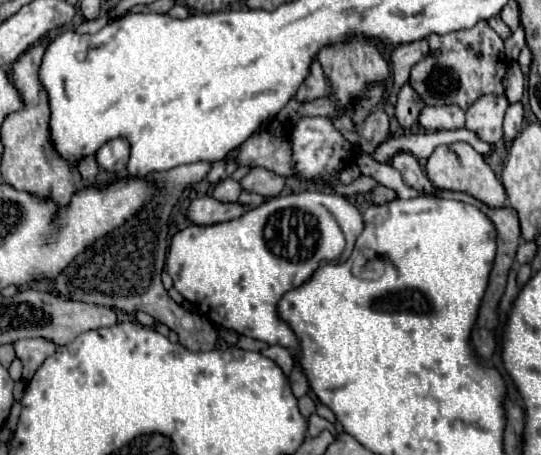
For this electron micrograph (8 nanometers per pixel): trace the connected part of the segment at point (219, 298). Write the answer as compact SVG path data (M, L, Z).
M324 187L269 198L259 208L245 212L241 218L231 220L229 224L213 224L209 228L197 228L191 224L189 228L177 232L171 240L167 256L167 272L173 278L173 286L185 296L185 300L189 300L193 306L199 306L201 314L213 324L221 324L239 332L241 336L267 344L279 344L295 352L299 348L299 338L291 326L277 316L277 302L285 292L305 284L321 264L345 261L345 228L341 228L341 216L337 216L337 212L341 212L341 208L337 208L337 196L348 199Z

